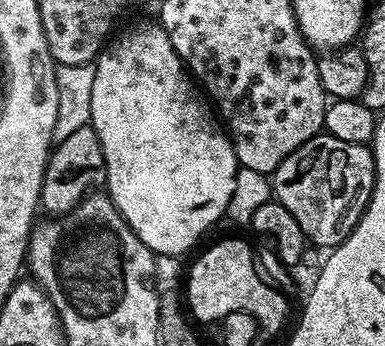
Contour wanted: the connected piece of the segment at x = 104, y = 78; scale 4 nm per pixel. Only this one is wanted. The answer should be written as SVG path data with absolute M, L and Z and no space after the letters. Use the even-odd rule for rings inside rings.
M159 24L136 26L133 30L126 31L121 38L115 38L113 37L105 45L94 63L96 71L94 72L93 95L90 96L90 112L92 115L97 119L99 117L108 118L108 127L104 127L102 124L96 126L96 135L102 144L102 152L104 153L106 193L118 208L118 212L126 220L126 224L130 224L130 228L138 236L138 240L142 240L142 244L146 244L146 248L150 248L153 254L157 256L184 254L219 218L223 219L228 213L230 192L234 192L234 176L238 169L232 139L218 125L209 103L205 101L201 91L194 85L184 62L178 56L178 52L174 52L174 44L170 44L170 36L166 36L163 26Z

